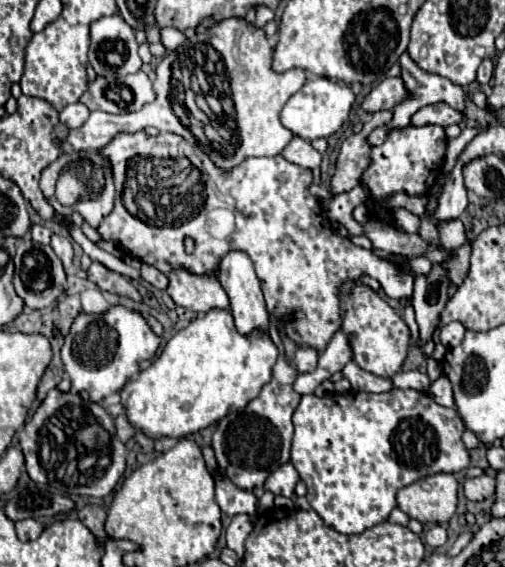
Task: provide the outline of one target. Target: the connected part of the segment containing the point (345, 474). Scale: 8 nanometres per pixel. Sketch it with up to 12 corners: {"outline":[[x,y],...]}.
{"outline":[[415,389],[303,395],[291,463],[337,533],[469,467]]}

